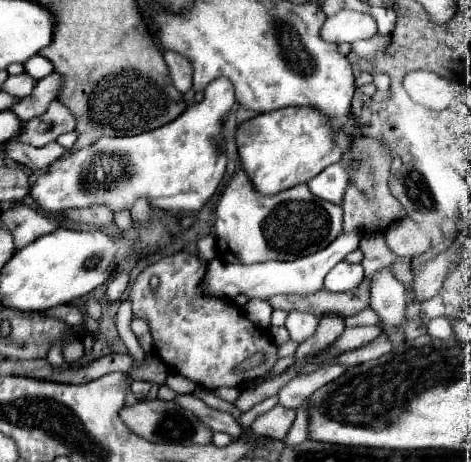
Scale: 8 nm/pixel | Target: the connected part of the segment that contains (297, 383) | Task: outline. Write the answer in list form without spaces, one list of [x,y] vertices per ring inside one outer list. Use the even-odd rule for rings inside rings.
[[[329,364],[325,368],[319,368],[317,372],[295,376],[277,394],[279,404],[285,408],[299,408],[315,390],[319,390],[321,386],[339,378],[345,370],[347,370],[347,366],[343,366],[343,364]]]

